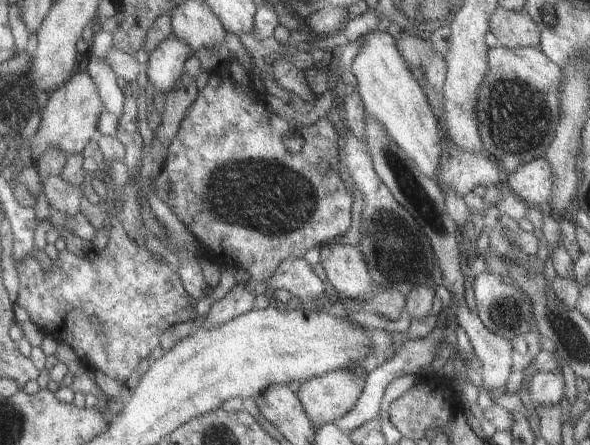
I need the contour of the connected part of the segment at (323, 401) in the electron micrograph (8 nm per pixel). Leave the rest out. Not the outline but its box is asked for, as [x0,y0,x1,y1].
[298,369,367,429]

